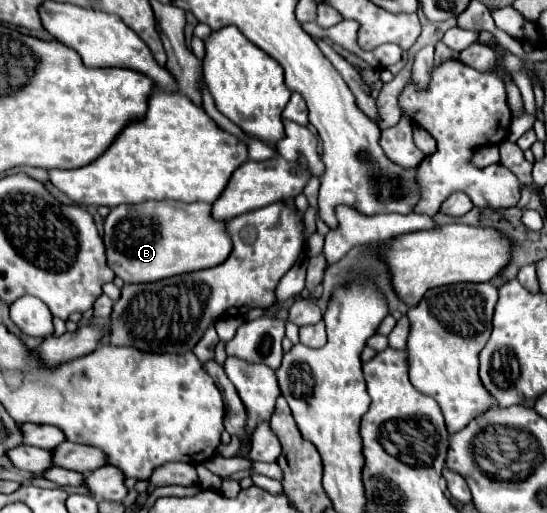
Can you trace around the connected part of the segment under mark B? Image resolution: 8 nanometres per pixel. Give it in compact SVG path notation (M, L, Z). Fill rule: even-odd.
M142 202L136 206L116 206L104 220L104 246L108 266L128 282L156 282L160 278L212 268L224 262L232 242L224 224L208 220L210 204L204 202Z

